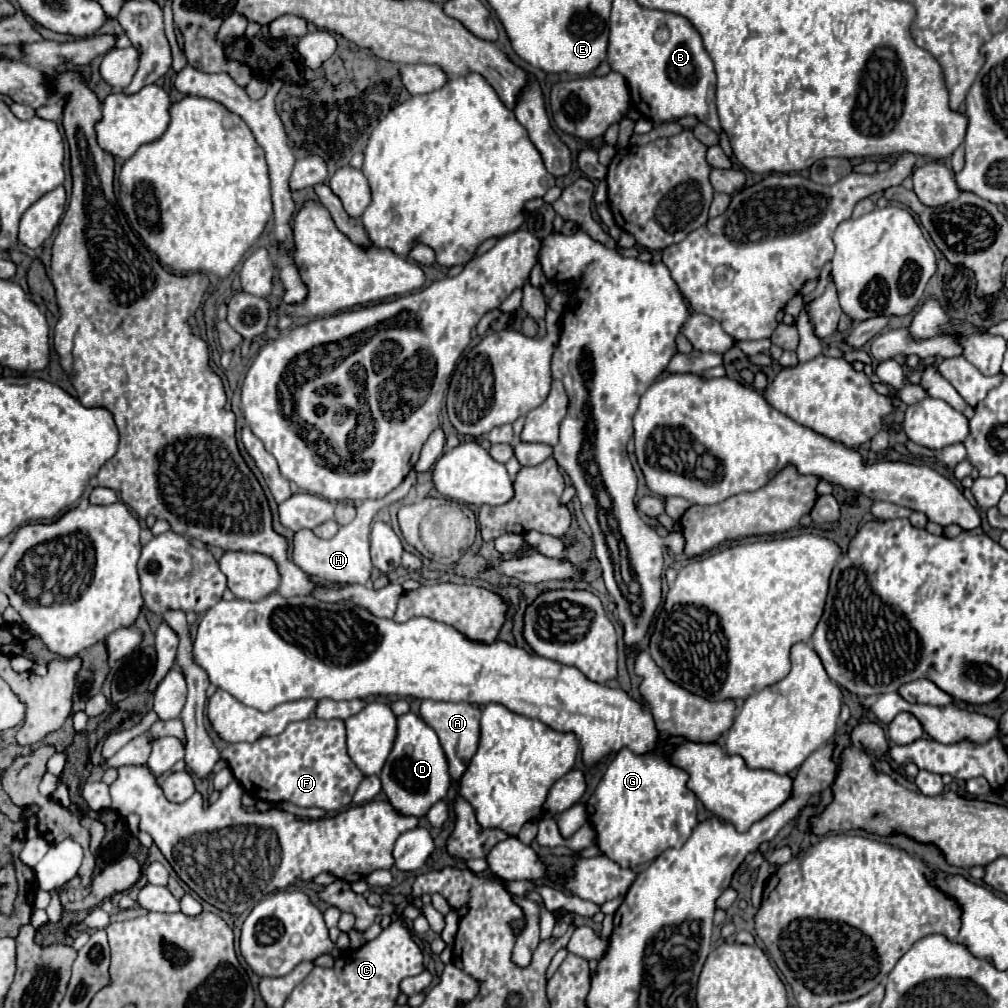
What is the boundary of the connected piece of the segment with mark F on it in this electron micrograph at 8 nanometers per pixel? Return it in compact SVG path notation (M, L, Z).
M309 717L305 721L289 723L287 729L277 737L263 737L255 743L235 743L227 745L221 751L221 757L227 761L235 779L243 785L243 789L261 801L267 803L283 803L289 801L297 807L321 807L325 811L341 811L351 805L353 795L363 781L363 775L347 755L345 747L345 723L341 719L317 719Z

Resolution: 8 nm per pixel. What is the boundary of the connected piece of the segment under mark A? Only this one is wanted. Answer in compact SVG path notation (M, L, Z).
M427 699L427 701L421 703L421 717L439 735L441 747L443 747L443 751L447 755L447 761L449 761L451 779L455 783L459 783L463 773L467 771L469 761L477 753L477 745L479 745L479 717L481 717L479 707L473 707L471 703L445 703L445 701Z

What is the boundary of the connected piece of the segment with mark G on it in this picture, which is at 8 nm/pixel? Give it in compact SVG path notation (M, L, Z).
M665 743L649 753L635 755L631 749L623 747L617 751L615 759L607 767L607 773L599 781L595 793L591 795L587 803L589 821L593 823L597 831L597 845L599 849L621 867L637 867L643 863L653 861L659 857L665 849L679 849L691 835L691 831L697 825L697 797L687 787L689 775L671 763L671 753L675 751L675 745Z

